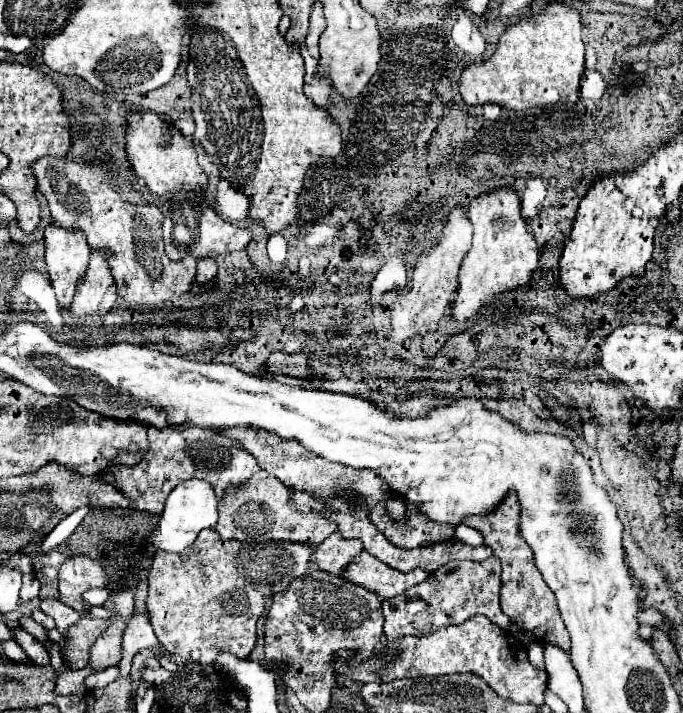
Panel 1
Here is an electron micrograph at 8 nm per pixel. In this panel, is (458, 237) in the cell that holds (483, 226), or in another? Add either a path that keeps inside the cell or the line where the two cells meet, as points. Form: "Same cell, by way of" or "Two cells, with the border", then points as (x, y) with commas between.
Two cells, with the border (451, 308), (458, 291), (459, 271), (466, 254), (470, 251), (473, 238), (473, 226), (470, 220), (468, 220), (467, 211)

